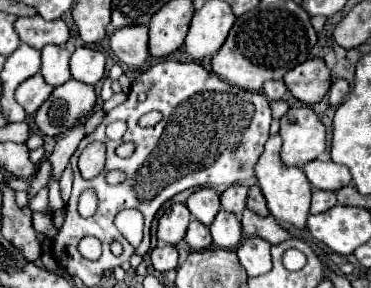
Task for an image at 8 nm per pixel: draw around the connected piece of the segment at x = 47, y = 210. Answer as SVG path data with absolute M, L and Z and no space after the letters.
M46 189L38 191L38 195L34 195L34 197L30 199L30 209L32 209L32 211L38 211L38 213L44 213L44 215L48 215L48 217L54 215L54 211L52 211L52 207L50 207L50 201L48 201L48 191L46 191Z

